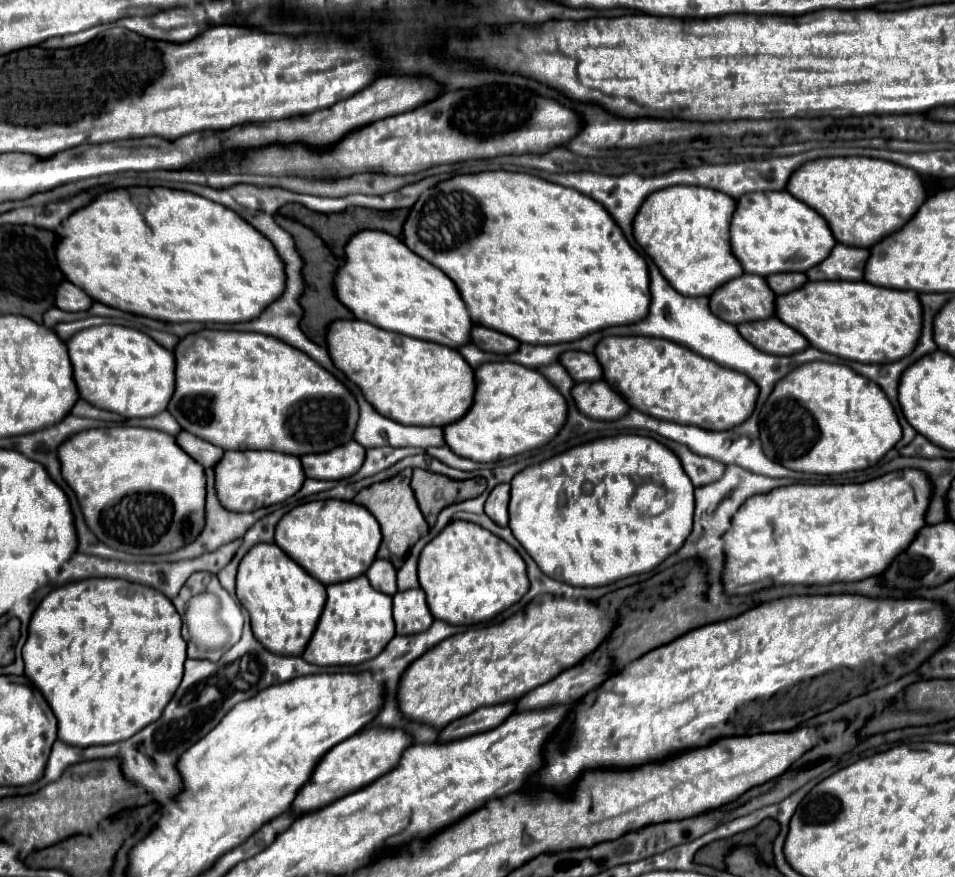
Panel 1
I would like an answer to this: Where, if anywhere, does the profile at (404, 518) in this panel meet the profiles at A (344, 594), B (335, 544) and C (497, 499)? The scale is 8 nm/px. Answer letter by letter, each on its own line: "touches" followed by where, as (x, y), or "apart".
A: apart
B: touches (376, 521)
C: apart

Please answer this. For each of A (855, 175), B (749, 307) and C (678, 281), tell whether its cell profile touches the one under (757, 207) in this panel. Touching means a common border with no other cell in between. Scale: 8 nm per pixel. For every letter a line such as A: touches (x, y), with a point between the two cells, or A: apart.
A: touches (816, 211)
B: touches (755, 273)
C: touches (730, 242)

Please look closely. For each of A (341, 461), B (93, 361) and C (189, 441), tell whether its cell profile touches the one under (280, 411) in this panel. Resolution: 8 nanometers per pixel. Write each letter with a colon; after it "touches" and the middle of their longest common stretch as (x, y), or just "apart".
A: touches (328, 450)
B: touches (175, 379)
C: touches (203, 439)

